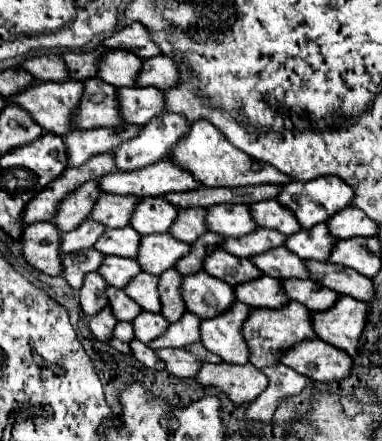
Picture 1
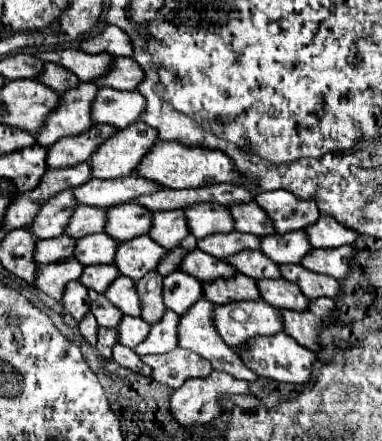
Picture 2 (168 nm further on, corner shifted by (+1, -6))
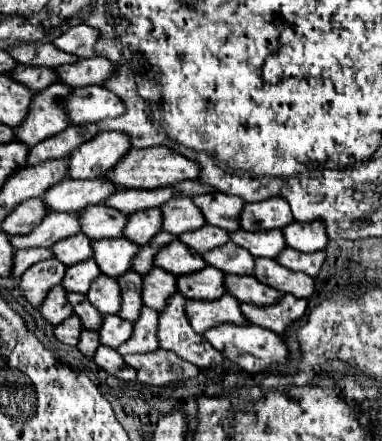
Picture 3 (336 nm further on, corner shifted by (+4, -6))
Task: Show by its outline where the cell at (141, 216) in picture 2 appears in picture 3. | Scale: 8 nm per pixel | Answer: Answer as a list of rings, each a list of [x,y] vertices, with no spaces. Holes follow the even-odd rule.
[[[89,206],[81,210],[81,226],[85,226],[85,234],[93,240],[103,238],[119,238],[127,226],[129,216],[107,206]]]

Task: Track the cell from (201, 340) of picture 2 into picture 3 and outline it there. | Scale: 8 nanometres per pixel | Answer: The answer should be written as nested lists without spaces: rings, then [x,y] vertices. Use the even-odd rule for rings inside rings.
[[[175,294],[169,300],[169,306],[161,312],[159,318],[159,342],[161,348],[173,350],[187,362],[195,364],[197,368],[211,368],[225,362],[225,356],[215,350],[201,334],[197,334],[189,318],[185,314],[187,298],[183,294]]]

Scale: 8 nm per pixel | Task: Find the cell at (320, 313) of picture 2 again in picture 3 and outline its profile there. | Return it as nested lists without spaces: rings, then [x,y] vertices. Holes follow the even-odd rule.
[[[285,294],[285,298],[281,302],[277,302],[277,306],[249,306],[249,304],[241,304],[241,310],[245,310],[245,316],[263,328],[273,330],[279,336],[285,336],[287,328],[299,320],[305,314],[307,308],[307,300],[305,298],[293,298],[289,294]]]

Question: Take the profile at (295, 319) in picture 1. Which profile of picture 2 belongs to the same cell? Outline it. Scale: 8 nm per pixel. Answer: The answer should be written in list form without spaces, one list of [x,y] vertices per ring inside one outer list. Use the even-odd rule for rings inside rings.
[[[232,302],[214,308],[214,326],[220,338],[238,348],[250,338],[270,336],[284,330],[280,310],[266,302]]]

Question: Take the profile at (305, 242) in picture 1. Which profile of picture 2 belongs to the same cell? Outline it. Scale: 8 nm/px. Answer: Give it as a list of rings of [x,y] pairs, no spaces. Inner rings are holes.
[[[294,230],[288,234],[268,234],[260,238],[260,250],[276,264],[300,262],[312,248],[304,230]]]

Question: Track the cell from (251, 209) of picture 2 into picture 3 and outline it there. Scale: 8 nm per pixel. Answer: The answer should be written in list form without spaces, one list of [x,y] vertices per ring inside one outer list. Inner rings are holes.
[[[203,194],[193,198],[193,202],[197,202],[197,206],[201,208],[201,212],[205,214],[205,220],[213,226],[219,226],[227,232],[237,232],[241,230],[239,224],[239,216],[241,210],[245,206],[245,202],[241,202],[241,198],[233,198],[229,194]]]

